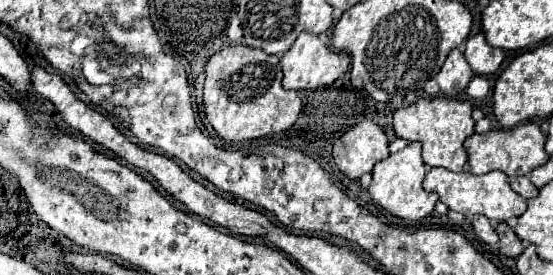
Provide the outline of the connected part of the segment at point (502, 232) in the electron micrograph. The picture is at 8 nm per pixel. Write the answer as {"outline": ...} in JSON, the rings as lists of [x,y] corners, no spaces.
{"outline":[[[499,223],[495,229],[497,229],[499,237],[501,237],[501,241],[499,241],[501,253],[507,255],[507,257],[519,257],[519,253],[523,253],[525,245],[523,245],[523,241],[515,235],[515,231],[513,231],[507,223]]]}

